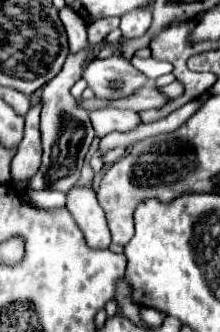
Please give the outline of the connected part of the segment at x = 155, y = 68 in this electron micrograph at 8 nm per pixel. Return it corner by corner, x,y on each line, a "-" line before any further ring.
134,56
132,62
134,62
134,66
138,66
138,70
142,70
142,74
146,74
150,80
156,80
156,78
162,76
162,74
172,72
170,62
160,62
160,60
154,60
154,58
142,60
142,58
138,58
138,56

